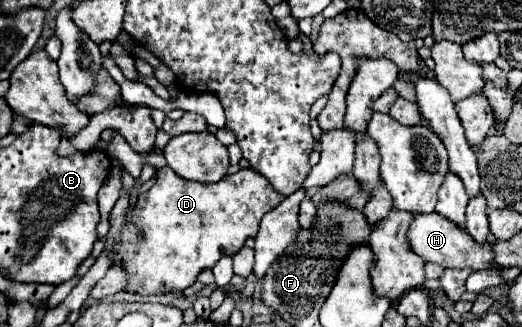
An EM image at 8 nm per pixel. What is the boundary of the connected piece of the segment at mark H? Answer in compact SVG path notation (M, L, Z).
M429 213L429 215L417 215L415 221L411 223L411 229L407 233L409 237L409 243L411 243L411 249L421 255L425 261L431 261L431 263L437 263L445 269L471 269L471 271L477 271L477 269L491 269L495 265L495 255L493 255L493 243L489 241L487 245L479 245L479 241L471 241L471 235L439 217L439 213Z

